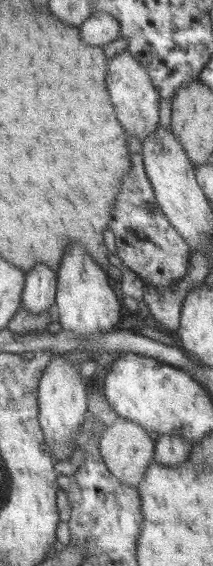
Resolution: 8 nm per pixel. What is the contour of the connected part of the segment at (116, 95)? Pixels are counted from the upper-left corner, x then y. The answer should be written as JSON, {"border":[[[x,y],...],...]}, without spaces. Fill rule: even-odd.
{"border":[[[126,50],[117,53],[108,63],[107,88],[111,94],[111,103],[117,110],[117,118],[128,136],[138,138],[144,144],[148,136],[154,134],[159,124],[158,90],[153,86],[149,73]]]}

